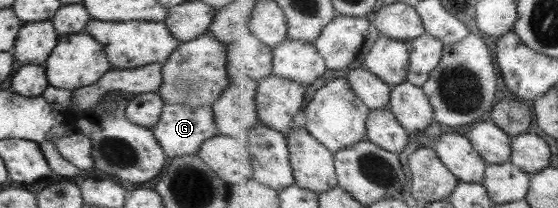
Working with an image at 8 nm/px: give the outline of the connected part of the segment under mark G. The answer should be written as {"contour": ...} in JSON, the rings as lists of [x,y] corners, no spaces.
{"contour":[[[162,105],[162,112],[150,132],[167,157],[195,155],[201,143],[218,134],[211,106]]]}

